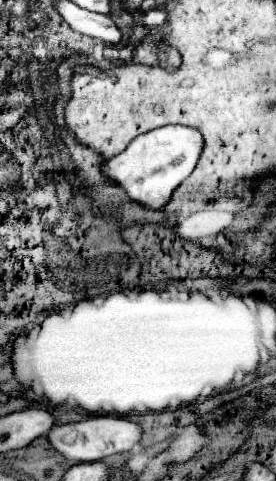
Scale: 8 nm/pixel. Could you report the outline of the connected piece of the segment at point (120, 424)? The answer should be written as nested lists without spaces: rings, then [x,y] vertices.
[[[92,416],[76,424],[54,426],[48,432],[52,448],[72,462],[96,462],[118,452],[130,452],[140,442],[140,436],[142,436],[142,426],[120,416]]]

